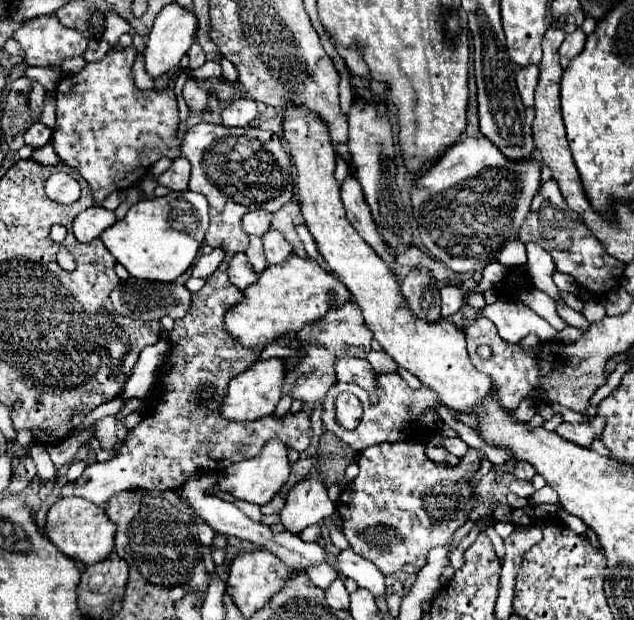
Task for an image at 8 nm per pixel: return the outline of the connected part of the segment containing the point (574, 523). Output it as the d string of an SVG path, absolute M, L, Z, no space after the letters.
M558 505L557 517L569 528L573 529L580 535L586 535L587 526L578 517L569 515L564 509Z

